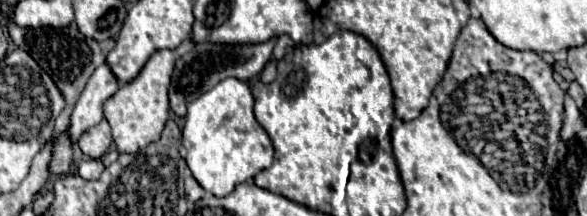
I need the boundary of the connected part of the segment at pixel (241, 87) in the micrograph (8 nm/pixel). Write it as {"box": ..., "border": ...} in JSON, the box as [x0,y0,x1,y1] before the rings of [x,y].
{"box":[183,77,273,197],"border":[[[235,77],[219,81],[211,91],[199,95],[187,105],[183,145],[187,149],[185,159],[193,177],[205,191],[217,197],[229,195],[235,185],[245,183],[273,163],[271,139],[253,115],[251,89]]]}

